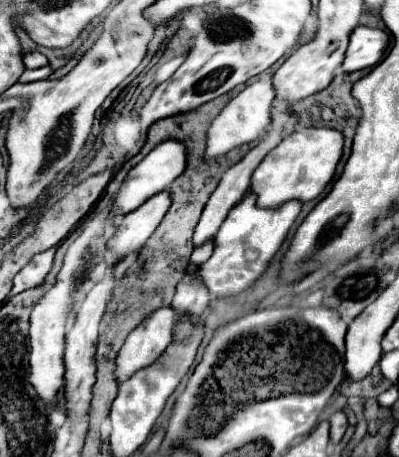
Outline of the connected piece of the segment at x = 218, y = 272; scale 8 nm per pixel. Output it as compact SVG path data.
M247 194L237 206L231 208L229 216L225 218L223 226L219 228L219 232L215 236L213 256L205 264L201 264L193 276L203 286L207 286L207 290L213 298L235 296L235 294L247 290L269 268L271 258L277 254L277 250L285 242L289 228L293 226L299 212L301 212L299 202L285 202L277 210L257 208L255 194Z

